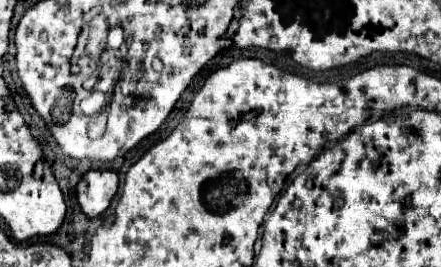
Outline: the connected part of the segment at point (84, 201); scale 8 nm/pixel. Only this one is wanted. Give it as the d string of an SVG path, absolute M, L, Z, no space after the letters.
M109 169L87 171L77 183L77 199L83 213L89 215L91 219L101 215L117 193L117 181L119 177L115 171L109 171Z

